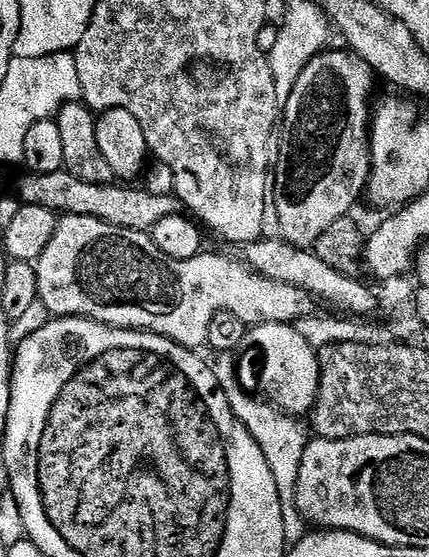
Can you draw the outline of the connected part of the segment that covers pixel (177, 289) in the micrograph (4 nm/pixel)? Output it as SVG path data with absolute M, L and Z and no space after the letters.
M92 217L58 218L53 239L34 262L38 300L43 301L55 319L77 317L112 325L115 329L139 329L156 333L187 349L198 350L207 340L207 328L218 312L232 313L247 327L256 325L286 325L299 317L316 312L317 305L310 293L274 281L252 271L246 264L200 251L193 259L169 259L153 243L150 232L141 229L118 229Z

